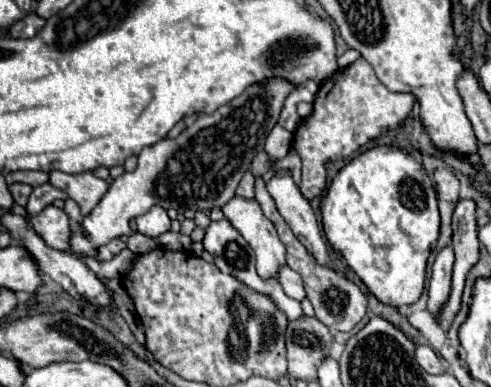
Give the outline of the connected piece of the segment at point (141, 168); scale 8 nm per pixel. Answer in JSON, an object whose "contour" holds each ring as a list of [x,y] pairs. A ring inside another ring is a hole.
{"contour":[[[267,80],[265,84],[249,86],[241,96],[221,106],[211,116],[199,116],[193,126],[185,128],[177,138],[163,138],[161,142],[143,148],[139,164],[133,172],[125,172],[113,180],[107,194],[99,200],[89,216],[83,218],[81,230],[71,234],[71,250],[95,256],[95,250],[113,238],[129,236],[129,220],[145,214],[151,206],[161,208],[191,208],[211,212],[213,208],[225,206],[243,178],[251,168],[251,160],[265,146],[265,138],[277,124],[279,112],[287,94],[291,92],[287,80]]]}

